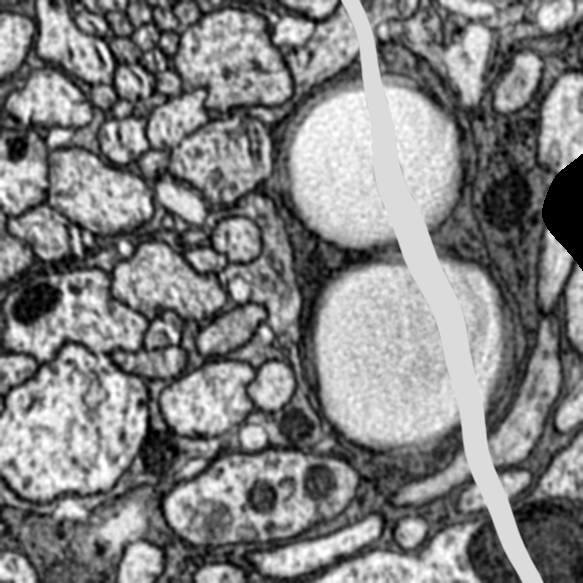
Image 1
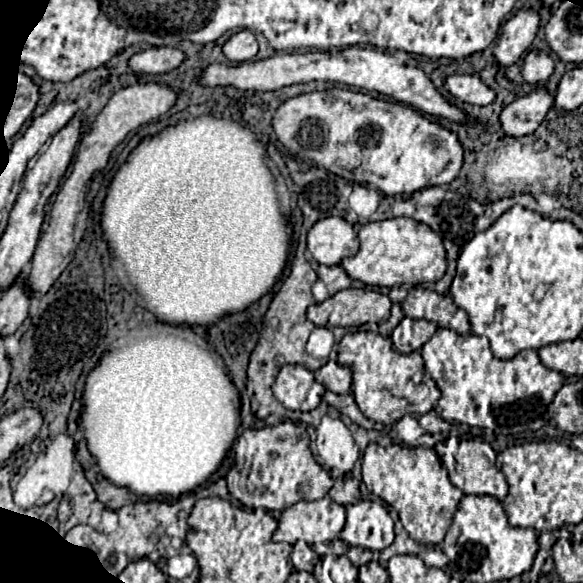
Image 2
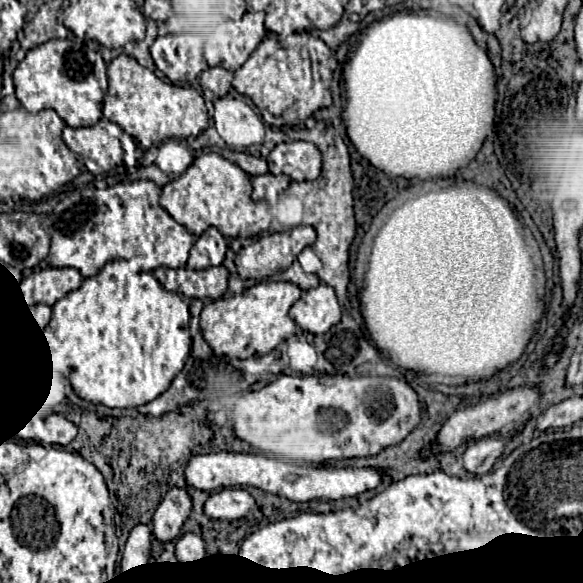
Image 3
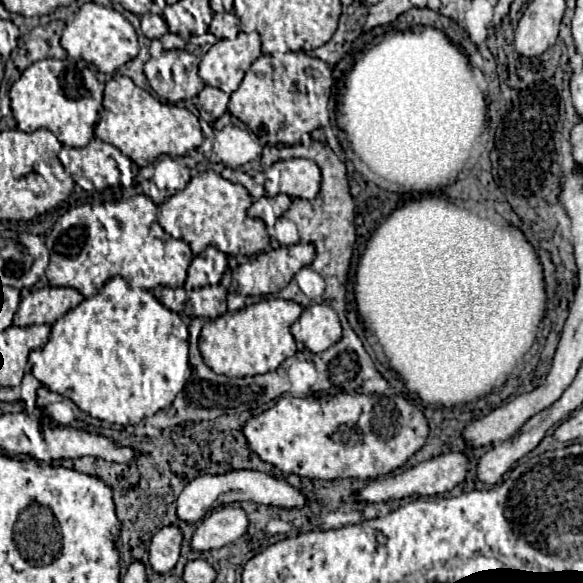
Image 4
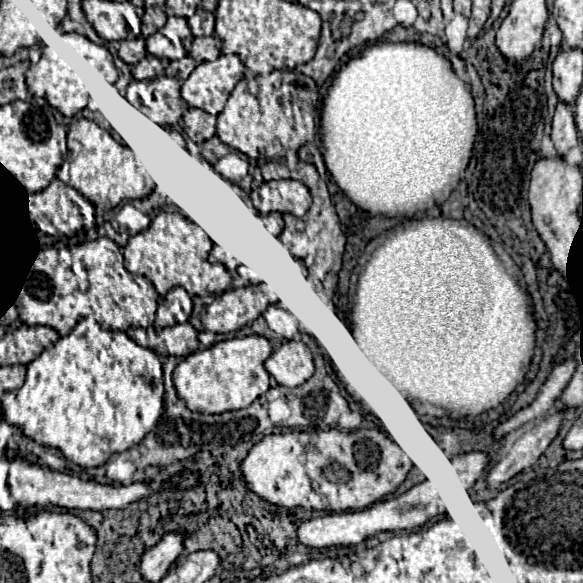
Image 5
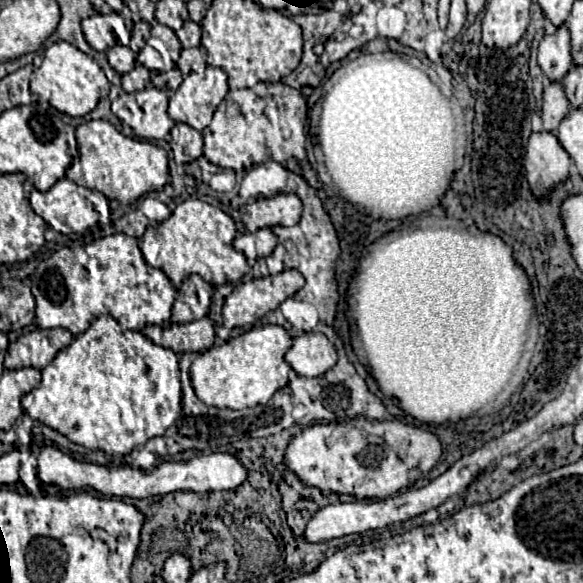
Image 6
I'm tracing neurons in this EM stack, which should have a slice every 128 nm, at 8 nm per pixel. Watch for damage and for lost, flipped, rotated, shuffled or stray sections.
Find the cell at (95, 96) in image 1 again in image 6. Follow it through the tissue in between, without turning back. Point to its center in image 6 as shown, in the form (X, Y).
(123, 60)

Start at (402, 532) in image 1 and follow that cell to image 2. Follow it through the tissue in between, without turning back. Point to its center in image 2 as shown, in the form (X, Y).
(243, 46)

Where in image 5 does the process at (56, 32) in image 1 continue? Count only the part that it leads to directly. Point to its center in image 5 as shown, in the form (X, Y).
(118, 22)

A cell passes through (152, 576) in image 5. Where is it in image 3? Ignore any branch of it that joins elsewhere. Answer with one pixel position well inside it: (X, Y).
(275, 477)

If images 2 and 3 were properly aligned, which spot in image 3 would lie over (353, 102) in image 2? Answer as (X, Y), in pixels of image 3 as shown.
(344, 447)

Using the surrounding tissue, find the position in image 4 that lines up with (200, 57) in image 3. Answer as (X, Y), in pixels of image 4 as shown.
(195, 76)

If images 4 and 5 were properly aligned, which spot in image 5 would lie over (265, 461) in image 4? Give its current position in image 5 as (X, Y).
(242, 497)

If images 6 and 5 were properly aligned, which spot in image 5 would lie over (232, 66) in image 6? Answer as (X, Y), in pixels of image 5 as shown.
(246, 54)

